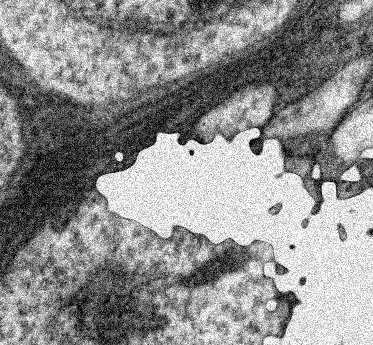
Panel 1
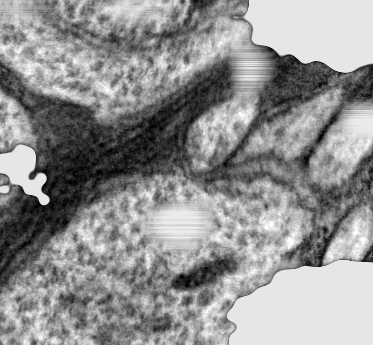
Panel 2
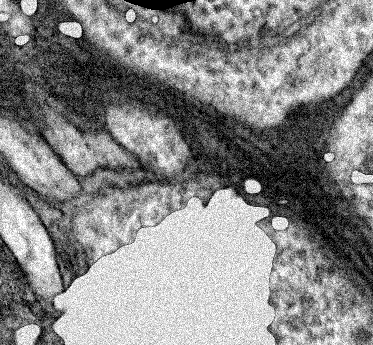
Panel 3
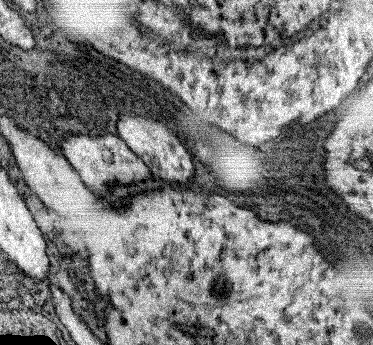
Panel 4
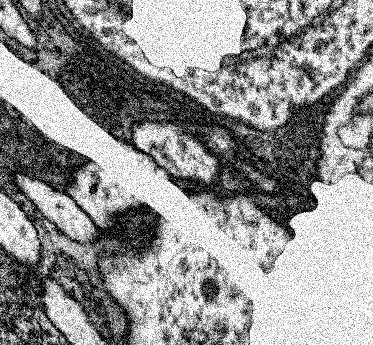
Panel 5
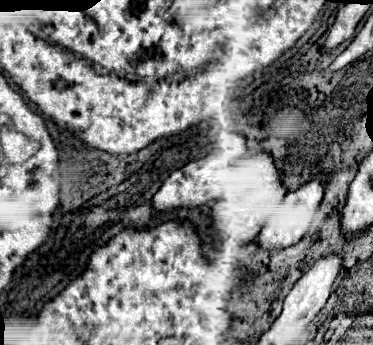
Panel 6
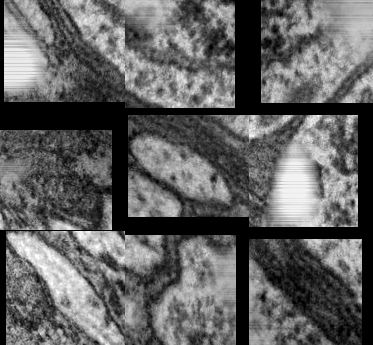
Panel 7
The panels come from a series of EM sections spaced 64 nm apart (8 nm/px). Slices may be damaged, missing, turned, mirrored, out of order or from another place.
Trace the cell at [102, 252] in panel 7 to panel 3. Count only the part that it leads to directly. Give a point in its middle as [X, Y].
[39, 169]

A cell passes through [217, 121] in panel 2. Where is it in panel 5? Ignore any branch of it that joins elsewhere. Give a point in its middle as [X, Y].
[172, 149]

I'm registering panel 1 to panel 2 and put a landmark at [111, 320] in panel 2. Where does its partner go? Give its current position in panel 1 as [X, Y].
[109, 320]

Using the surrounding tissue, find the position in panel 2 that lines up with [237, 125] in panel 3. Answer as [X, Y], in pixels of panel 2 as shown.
[139, 127]

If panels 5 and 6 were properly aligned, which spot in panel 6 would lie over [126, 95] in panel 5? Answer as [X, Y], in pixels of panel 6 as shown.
[257, 95]

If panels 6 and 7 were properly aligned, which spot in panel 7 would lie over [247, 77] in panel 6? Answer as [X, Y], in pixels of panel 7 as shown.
[123, 69]

